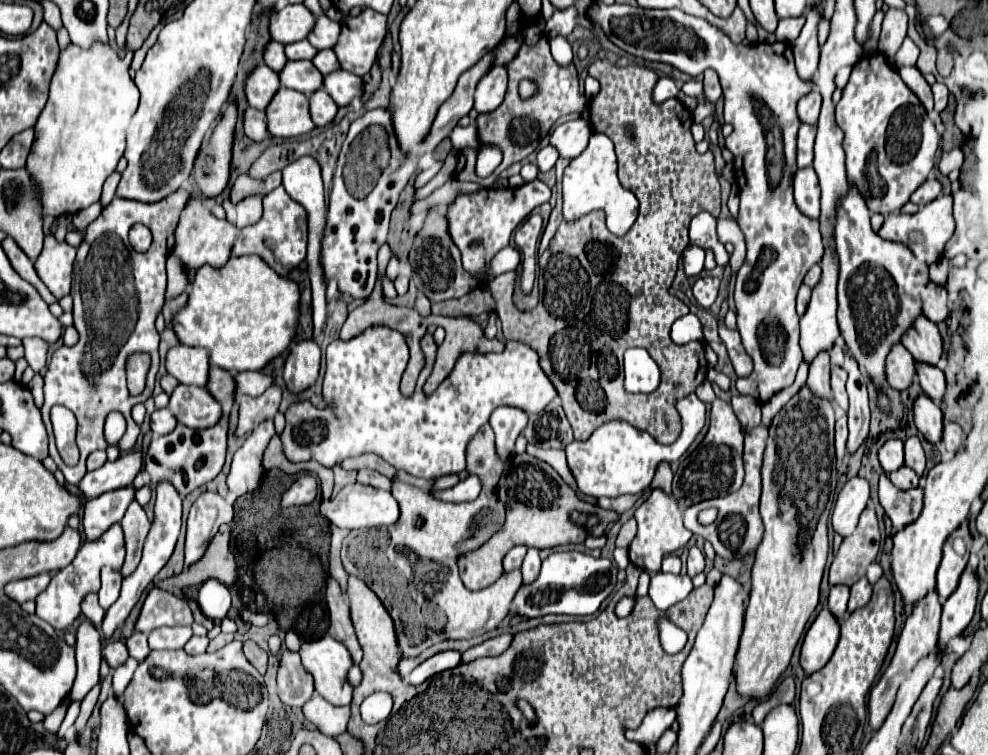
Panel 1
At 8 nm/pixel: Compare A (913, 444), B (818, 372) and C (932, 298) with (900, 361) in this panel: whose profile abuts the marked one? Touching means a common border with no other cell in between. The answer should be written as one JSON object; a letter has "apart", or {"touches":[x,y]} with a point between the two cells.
{"A":"apart","B":"apart","C":"apart"}

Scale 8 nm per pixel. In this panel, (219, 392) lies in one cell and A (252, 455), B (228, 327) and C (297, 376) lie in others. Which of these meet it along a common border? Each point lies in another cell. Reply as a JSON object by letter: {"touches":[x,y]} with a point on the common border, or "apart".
{"A":"apart","B":{"touches":[222,368]},"C":"apart"}

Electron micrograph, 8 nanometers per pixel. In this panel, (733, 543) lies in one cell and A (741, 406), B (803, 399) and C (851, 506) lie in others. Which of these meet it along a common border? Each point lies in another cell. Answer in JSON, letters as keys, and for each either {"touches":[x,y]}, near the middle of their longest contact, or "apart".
{"A":{"touches":[752,428]},"B":{"touches":[761,490]},"C":"apart"}

